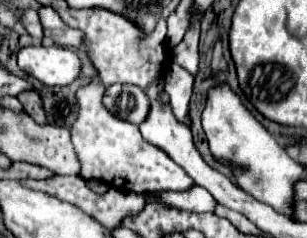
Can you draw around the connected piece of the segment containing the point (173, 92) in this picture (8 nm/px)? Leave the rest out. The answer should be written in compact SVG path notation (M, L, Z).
M172 63L172 67L166 73L166 87L164 89L170 95L170 105L172 105L174 117L182 123L186 123L186 117L188 117L192 83L194 83L194 77L186 69L182 69L180 65Z

